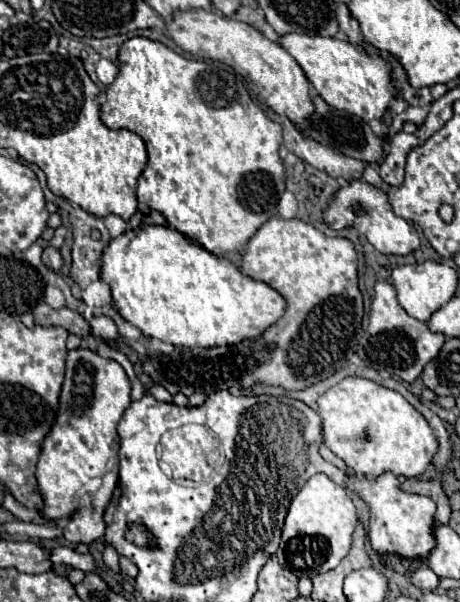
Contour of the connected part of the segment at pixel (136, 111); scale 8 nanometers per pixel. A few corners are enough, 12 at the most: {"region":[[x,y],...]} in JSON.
{"region":[[146,37],[100,109],[138,201],[214,255],[278,211],[282,127]]}

